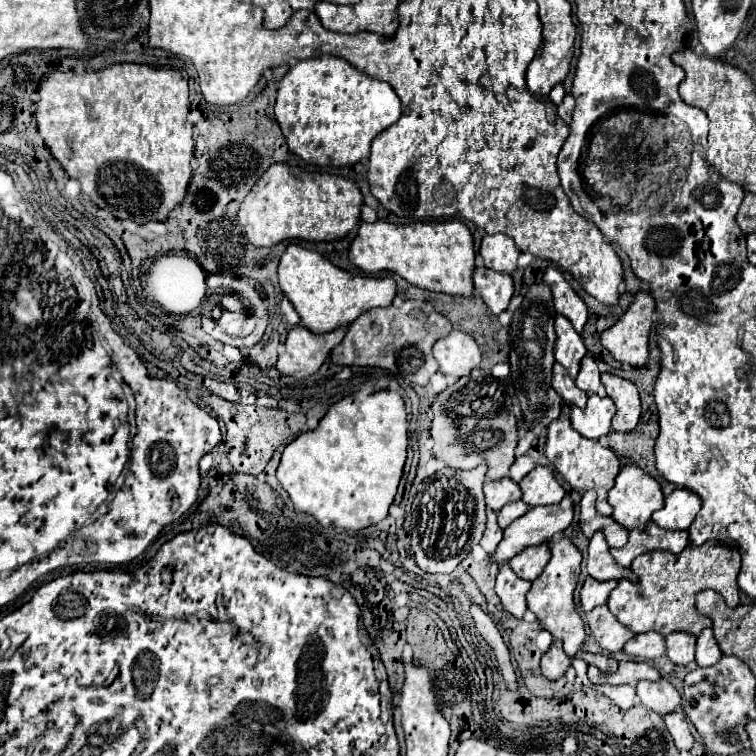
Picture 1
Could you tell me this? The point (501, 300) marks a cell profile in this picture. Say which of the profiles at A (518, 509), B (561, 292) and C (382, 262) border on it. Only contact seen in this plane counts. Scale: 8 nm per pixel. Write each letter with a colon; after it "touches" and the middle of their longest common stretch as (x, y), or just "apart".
A: apart
B: apart
C: touches (472, 280)

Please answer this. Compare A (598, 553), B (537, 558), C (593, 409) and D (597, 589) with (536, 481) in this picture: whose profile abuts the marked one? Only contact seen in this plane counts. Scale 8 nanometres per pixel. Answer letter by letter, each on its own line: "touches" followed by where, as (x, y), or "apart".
A: apart
B: apart
C: apart
D: apart

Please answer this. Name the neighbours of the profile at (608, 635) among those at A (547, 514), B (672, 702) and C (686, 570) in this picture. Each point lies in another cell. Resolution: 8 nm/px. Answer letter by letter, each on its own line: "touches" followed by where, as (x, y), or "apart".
A: apart
B: apart
C: touches (619, 621)

